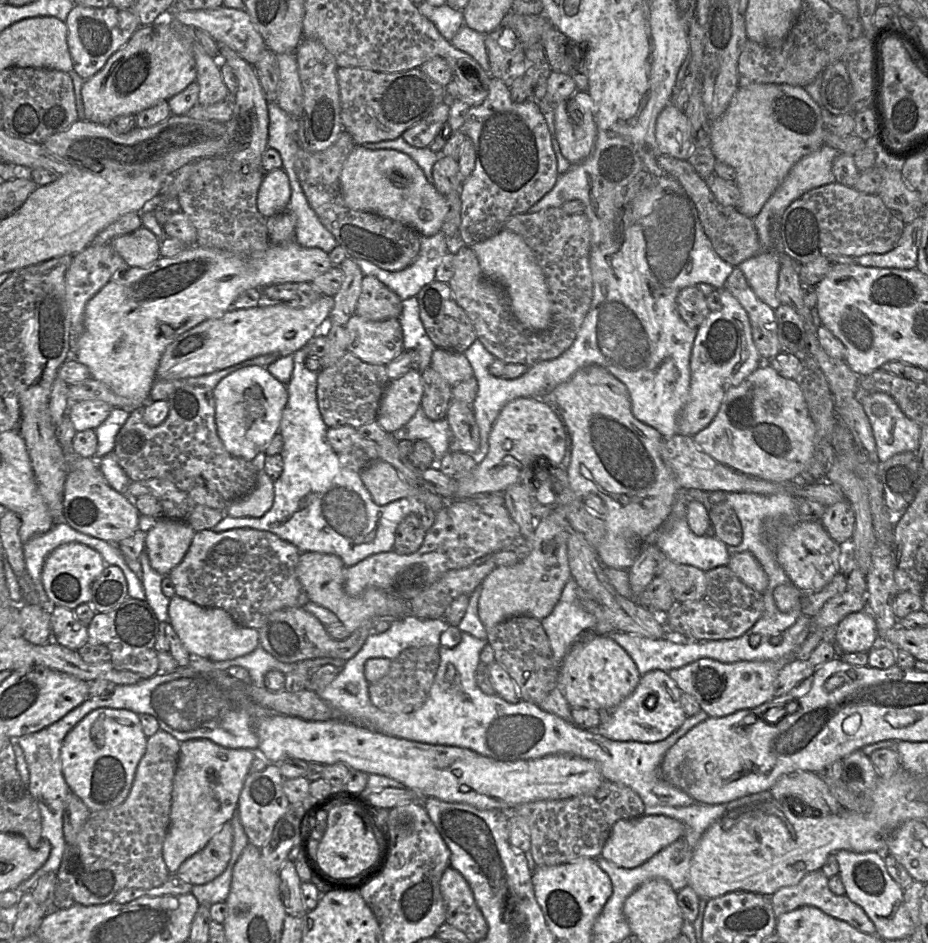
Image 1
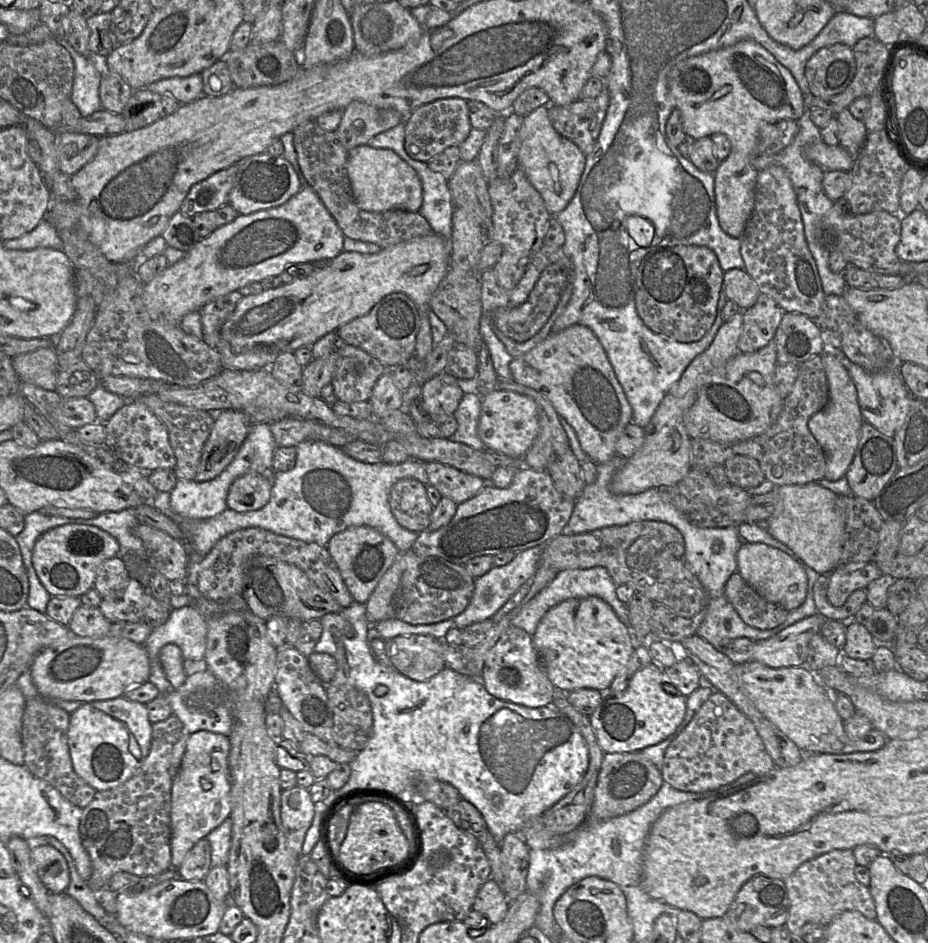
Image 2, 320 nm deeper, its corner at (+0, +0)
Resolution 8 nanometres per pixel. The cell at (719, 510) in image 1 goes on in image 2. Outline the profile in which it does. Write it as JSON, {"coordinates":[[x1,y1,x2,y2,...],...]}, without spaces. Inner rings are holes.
{"coordinates":[[735,455,724,466,729,483,741,489,755,488,765,480,759,462,750,456]]}

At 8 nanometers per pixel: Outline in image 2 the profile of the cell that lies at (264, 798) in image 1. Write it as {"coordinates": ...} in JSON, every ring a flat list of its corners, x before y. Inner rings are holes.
{"coordinates":[[297,785,281,791,281,822,288,847,297,857,302,855,304,838,314,814,315,806,309,789]]}

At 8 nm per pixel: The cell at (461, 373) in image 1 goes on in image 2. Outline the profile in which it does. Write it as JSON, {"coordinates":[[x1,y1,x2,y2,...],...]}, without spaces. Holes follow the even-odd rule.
{"coordinates":[[574,324,560,332,551,332,533,349,514,358,509,368,513,381,543,394,557,414,567,420,575,430,588,459,596,464,603,464,616,455,616,442,625,427,632,422,632,408,603,346,591,329]]}

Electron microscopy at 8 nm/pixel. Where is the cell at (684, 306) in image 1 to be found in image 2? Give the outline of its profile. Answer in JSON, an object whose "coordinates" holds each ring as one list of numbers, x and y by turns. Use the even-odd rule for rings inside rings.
{"coordinates":[[656,246,642,258,637,275,635,304,639,317,653,332,691,343,712,327,724,280,716,254,706,246]]}

